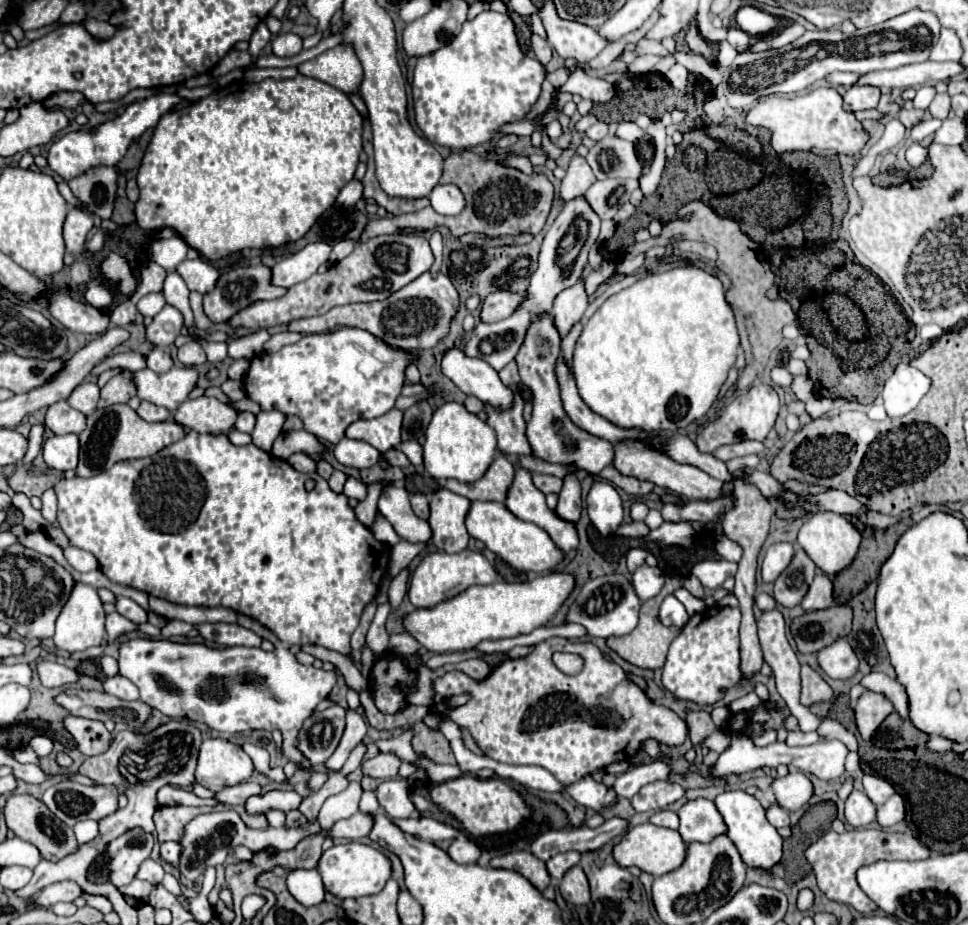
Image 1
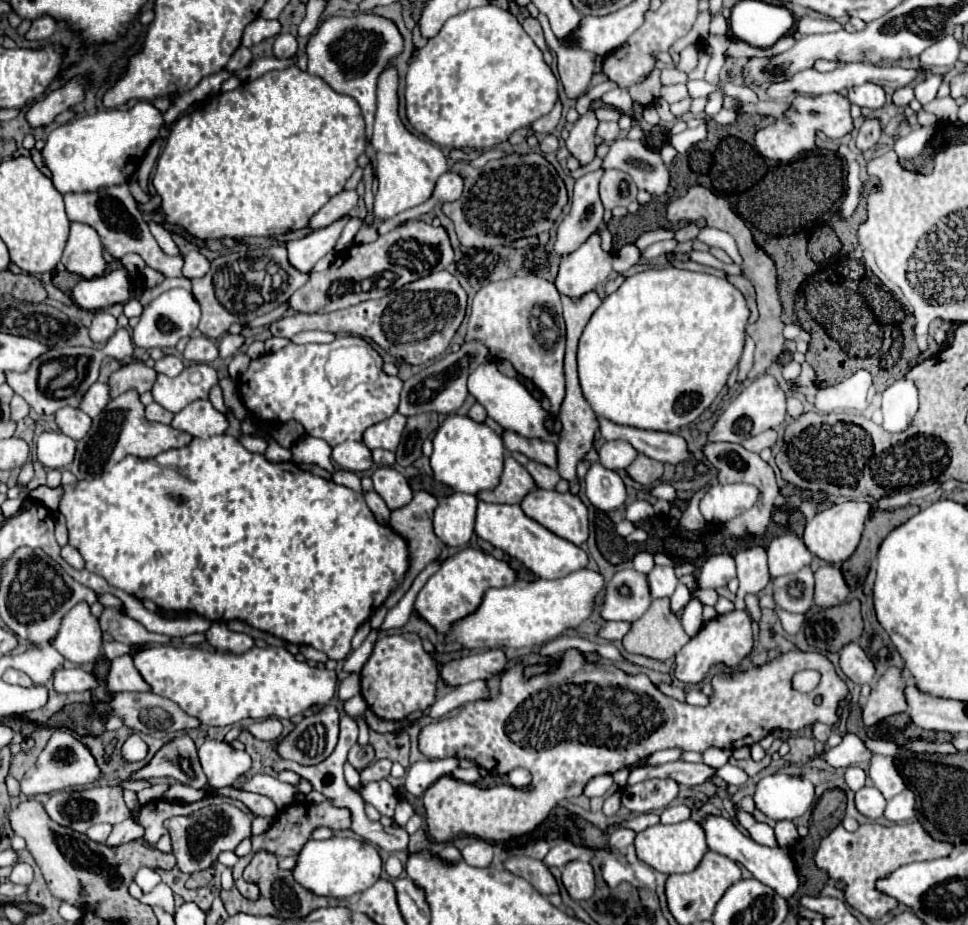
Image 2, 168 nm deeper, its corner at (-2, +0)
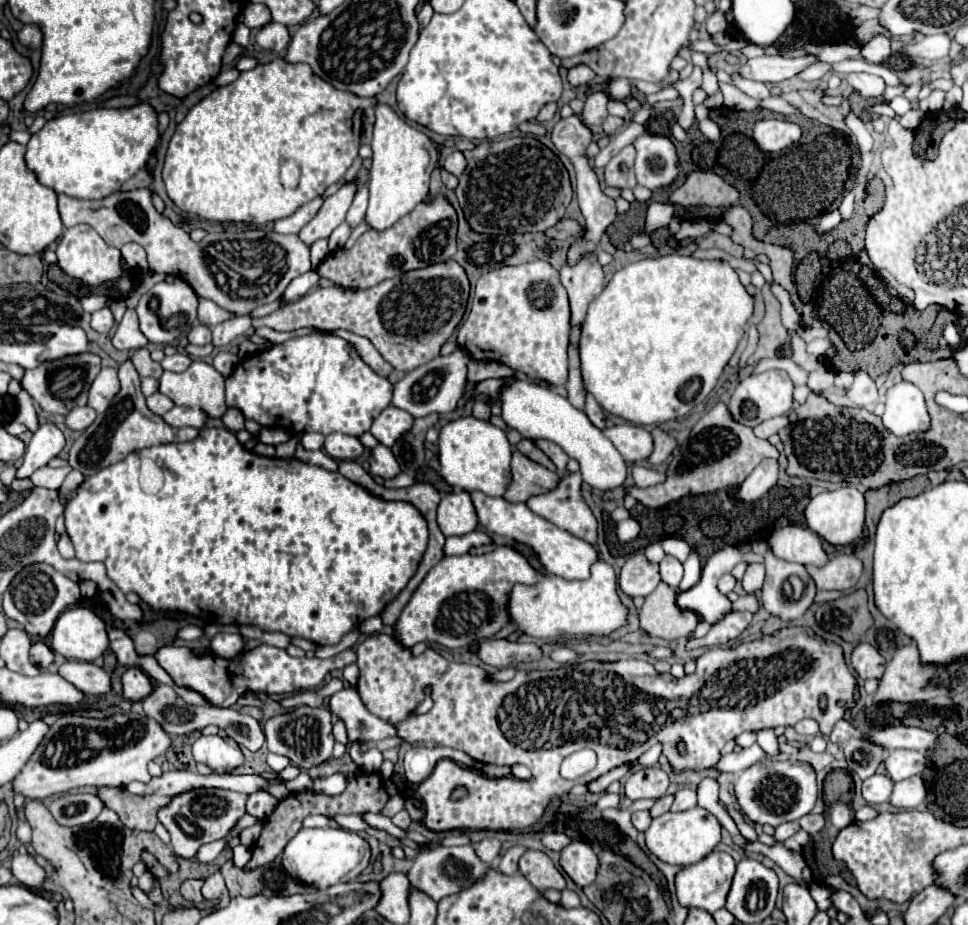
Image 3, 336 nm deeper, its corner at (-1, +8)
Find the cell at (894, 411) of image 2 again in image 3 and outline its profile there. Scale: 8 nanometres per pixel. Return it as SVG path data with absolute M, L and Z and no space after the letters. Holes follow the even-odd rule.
M897 382L885 394L883 426L895 436L907 436L911 432L929 428L929 414L923 394L911 382Z

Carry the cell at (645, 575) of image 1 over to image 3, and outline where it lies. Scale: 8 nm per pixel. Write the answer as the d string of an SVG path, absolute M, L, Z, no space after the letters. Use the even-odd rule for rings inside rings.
M665 556L661 562L659 562L659 570L661 570L661 580L671 586L673 590L677 590L679 582L681 582L681 576L683 576L683 568L681 568L681 562L673 556Z

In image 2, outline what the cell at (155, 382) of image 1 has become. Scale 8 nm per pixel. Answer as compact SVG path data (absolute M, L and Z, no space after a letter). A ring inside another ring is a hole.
M192 364L186 366L184 372L176 378L158 374L158 380L152 388L152 396L160 406L176 414L194 400L208 400L208 392L214 384L218 384L218 376L212 366Z

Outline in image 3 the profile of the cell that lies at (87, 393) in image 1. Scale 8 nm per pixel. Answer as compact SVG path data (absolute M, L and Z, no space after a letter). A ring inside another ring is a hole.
M103 368L97 378L91 384L89 390L89 406L95 412L105 412L109 402L113 400L113 396L119 390L119 378L117 378L117 370L115 368Z

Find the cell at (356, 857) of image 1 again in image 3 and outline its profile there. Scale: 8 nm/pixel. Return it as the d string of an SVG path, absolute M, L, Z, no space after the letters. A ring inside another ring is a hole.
M330 819L328 828L301 828L283 850L285 870L289 870L289 874L293 874L299 882L319 890L357 880L371 862L369 844L357 832L349 832L336 824L331 825L331 822Z

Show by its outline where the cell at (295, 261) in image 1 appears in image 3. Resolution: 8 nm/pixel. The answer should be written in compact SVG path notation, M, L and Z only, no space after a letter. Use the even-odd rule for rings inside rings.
M347 182L343 188L339 188L333 196L327 196L321 210L317 212L317 216L299 232L301 242L311 248L313 242L321 240L321 238L329 238L329 234L341 224L345 222L345 214L351 206L351 200L355 196L357 188L353 182Z

